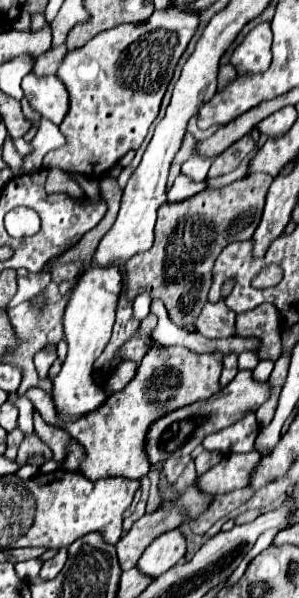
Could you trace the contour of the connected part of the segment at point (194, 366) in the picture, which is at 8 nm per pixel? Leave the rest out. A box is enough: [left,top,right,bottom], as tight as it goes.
[27,347,221,479]

